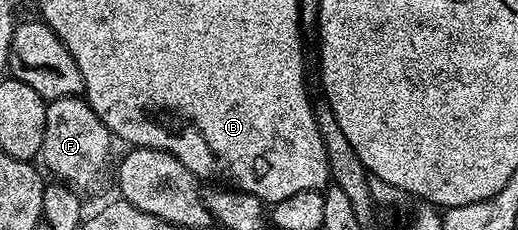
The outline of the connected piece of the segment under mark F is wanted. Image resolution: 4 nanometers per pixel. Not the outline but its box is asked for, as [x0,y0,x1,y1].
[40,95,112,193]

